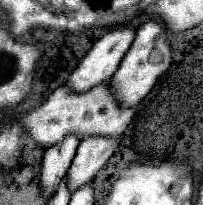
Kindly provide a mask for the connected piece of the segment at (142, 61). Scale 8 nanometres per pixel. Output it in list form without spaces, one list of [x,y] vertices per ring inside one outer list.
[[[147,20],[137,30],[133,46],[129,48],[121,66],[117,68],[117,72],[111,78],[113,80],[111,86],[115,88],[115,96],[123,102],[123,106],[131,106],[131,104],[141,102],[151,92],[155,82],[167,72],[171,62],[173,62],[173,50],[171,50],[171,44],[169,44],[167,36],[165,36],[163,24],[157,22],[157,20]]]

